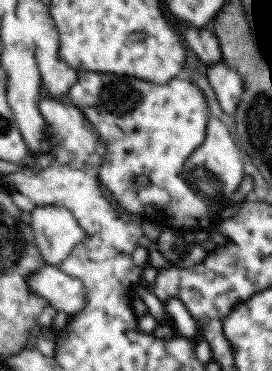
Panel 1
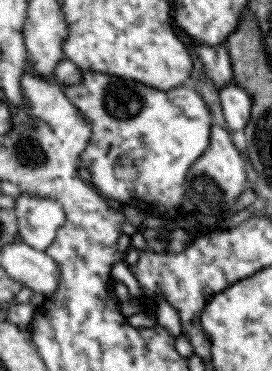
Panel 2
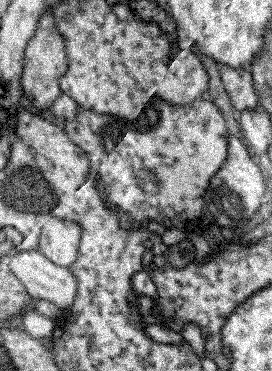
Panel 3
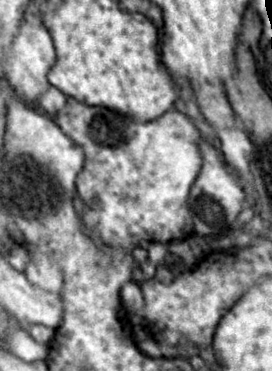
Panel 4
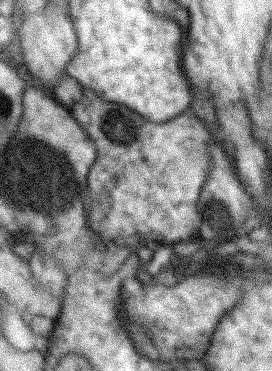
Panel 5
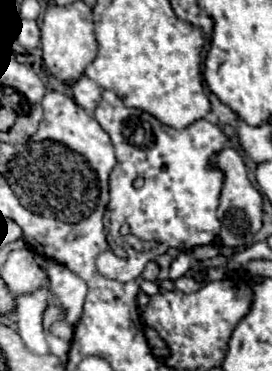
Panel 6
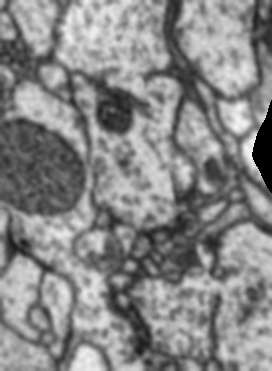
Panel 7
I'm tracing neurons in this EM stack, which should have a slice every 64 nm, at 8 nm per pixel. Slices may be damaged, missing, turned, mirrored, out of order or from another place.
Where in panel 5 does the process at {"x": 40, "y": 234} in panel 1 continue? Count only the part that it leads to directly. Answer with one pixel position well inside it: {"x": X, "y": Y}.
{"x": 45, "y": 269}

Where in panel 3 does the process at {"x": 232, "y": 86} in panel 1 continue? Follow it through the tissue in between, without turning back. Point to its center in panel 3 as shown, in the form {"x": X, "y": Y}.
{"x": 258, "y": 130}

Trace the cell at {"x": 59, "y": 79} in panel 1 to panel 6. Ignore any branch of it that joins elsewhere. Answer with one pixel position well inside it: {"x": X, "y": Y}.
{"x": 69, "y": 44}

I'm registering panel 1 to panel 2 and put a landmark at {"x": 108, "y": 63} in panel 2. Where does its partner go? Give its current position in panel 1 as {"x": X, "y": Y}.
{"x": 98, "y": 60}

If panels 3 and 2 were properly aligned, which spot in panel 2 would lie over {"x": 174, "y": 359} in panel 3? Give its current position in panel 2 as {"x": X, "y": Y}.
{"x": 153, "y": 346}

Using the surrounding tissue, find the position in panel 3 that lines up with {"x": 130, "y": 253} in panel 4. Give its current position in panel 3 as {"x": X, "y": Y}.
{"x": 145, "y": 238}

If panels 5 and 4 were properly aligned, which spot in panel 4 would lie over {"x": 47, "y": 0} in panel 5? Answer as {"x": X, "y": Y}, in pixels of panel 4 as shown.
{"x": 21, "y": 10}

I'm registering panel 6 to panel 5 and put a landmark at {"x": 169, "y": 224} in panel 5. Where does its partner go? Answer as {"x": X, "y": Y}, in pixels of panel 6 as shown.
{"x": 189, "y": 230}

